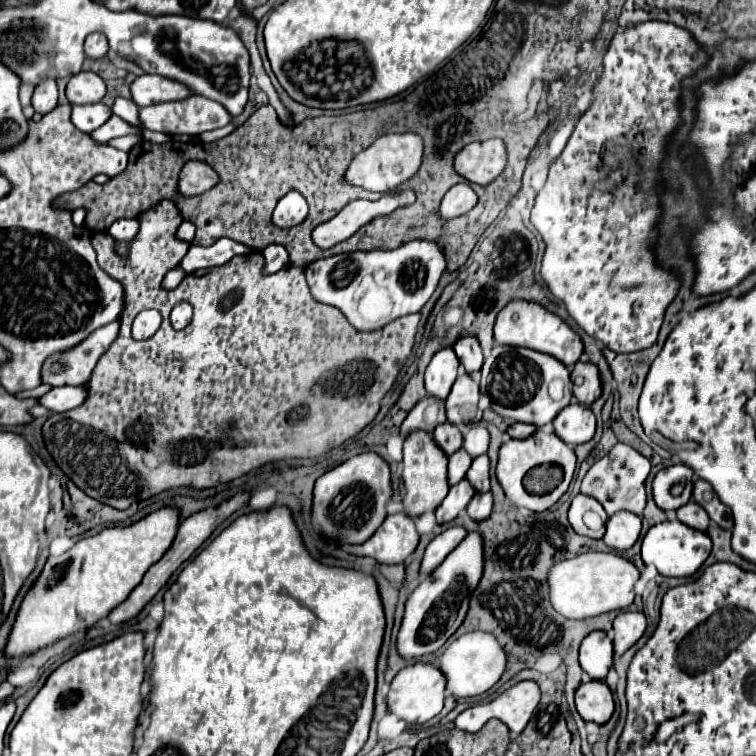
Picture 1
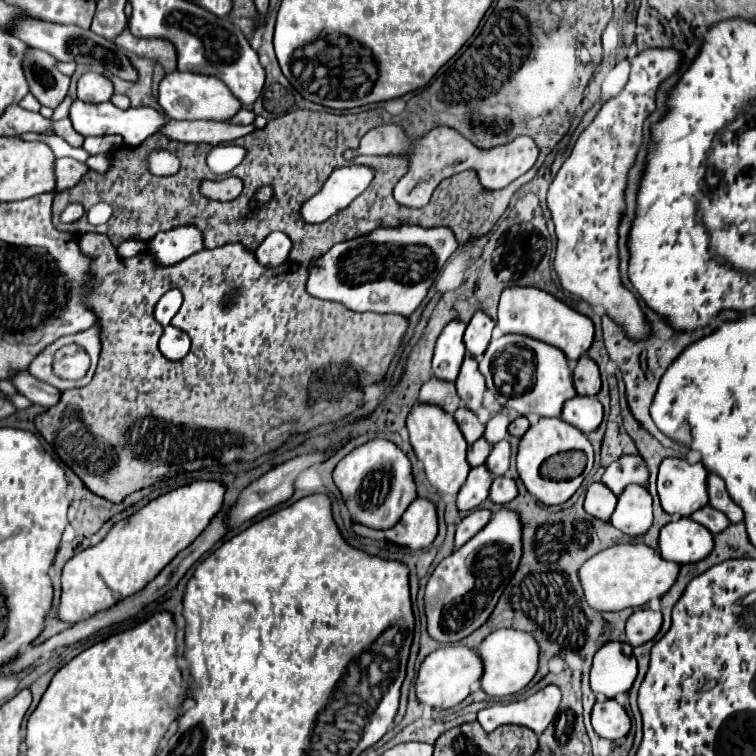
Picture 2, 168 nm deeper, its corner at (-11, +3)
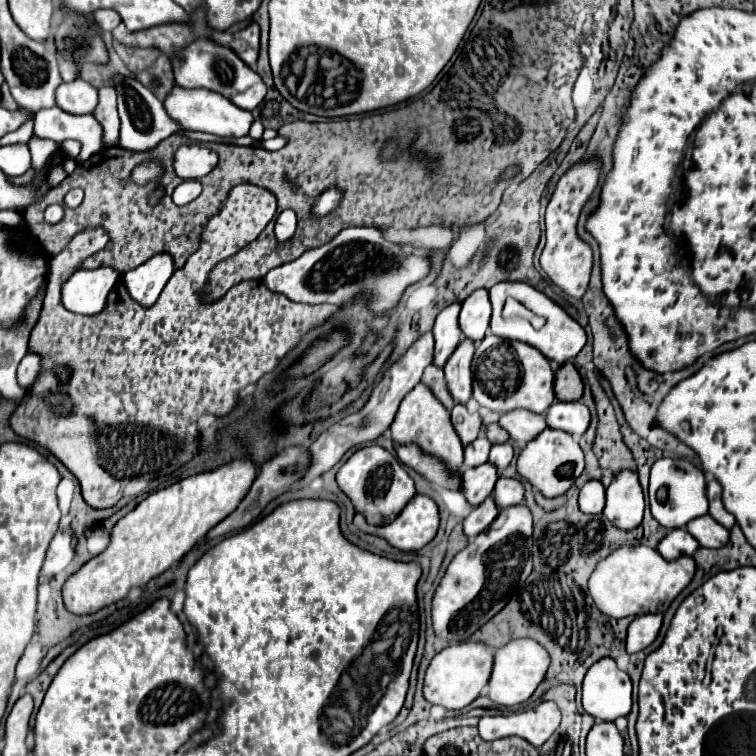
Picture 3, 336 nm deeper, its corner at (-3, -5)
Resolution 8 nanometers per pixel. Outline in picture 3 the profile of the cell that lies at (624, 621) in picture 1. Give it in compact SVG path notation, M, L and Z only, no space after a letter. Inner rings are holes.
M642 614L638 616L630 628L628 628L628 638L626 638L626 650L628 654L640 652L646 646L650 646L662 626L662 614Z

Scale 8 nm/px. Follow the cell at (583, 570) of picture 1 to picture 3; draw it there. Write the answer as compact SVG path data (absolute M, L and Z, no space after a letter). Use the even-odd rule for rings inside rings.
M622 546L604 558L590 576L588 588L596 606L612 618L640 616L648 612L666 612L674 598L692 582L696 562L692 556L682 556L672 562L664 560L658 550L648 546Z

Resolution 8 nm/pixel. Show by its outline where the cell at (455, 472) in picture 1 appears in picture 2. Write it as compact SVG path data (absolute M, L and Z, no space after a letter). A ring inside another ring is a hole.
M484 438L476 440L476 442L468 448L468 464L470 464L470 468L476 468L476 466L484 464L486 458L488 458L488 454L490 454L488 442L486 442Z

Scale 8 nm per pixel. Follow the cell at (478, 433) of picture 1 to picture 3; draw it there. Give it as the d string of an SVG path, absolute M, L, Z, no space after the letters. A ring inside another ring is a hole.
M512 410L500 418L500 426L510 434L512 440L516 440L516 442L526 440L526 444L528 444L548 424L544 420L544 414L536 414L536 412L528 412L528 410Z

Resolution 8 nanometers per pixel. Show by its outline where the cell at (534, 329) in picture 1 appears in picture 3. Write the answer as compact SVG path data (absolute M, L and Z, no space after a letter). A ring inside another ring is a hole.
M500 282L500 284L494 284L494 286L490 288L490 300L492 300L490 332L496 334L496 336L500 336L500 338L520 340L520 342L524 342L524 344L530 344L530 346L538 348L548 360L554 360L554 362L558 362L558 364L564 364L564 362L572 360L572 358L584 348L584 344L586 344L586 332L584 332L584 328L582 328L576 320L572 320L554 300L550 300L546 294L542 294L540 290L536 290L536 288L532 288L532 286L524 284L524 282ZM508 296L516 298L520 304L524 304L524 306L526 306L530 312L534 312L536 316L546 318L544 328L540 328L540 330L530 328L528 332L526 332L526 330L524 330L524 332L518 332L516 326L506 326L504 320L502 320L502 316L500 316L500 312L502 312L502 308L504 308L504 300L506 300Z

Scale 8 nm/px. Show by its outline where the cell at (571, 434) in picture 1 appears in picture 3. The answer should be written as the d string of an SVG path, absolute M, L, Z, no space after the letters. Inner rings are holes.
M556 400L546 414L550 428L564 430L574 438L580 438L590 424L590 410L582 402L560 402Z

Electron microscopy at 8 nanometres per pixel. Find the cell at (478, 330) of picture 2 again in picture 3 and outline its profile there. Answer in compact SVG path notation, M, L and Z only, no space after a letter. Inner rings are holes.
M480 288L462 302L460 330L464 332L466 338L478 344L488 332L488 322L490 322L490 298L488 290Z

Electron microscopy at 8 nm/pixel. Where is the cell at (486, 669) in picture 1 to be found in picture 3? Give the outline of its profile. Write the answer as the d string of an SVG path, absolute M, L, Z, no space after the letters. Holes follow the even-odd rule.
M520 638L508 642L504 648L496 650L496 662L492 670L492 678L488 682L488 696L498 706L514 706L520 702L526 702L538 684L544 680L550 666L548 650L542 644L536 644L536 640Z

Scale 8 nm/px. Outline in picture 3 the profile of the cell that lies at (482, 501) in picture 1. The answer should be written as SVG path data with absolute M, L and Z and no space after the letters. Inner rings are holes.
M500 478L492 496L500 508L520 504L524 500L524 484L516 478Z

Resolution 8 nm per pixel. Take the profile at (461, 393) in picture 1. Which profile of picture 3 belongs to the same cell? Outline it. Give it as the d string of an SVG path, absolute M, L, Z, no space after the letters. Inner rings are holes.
M464 338L442 368L446 374L448 390L458 404L466 404L472 396L472 370L470 370L472 356L474 356L474 342Z

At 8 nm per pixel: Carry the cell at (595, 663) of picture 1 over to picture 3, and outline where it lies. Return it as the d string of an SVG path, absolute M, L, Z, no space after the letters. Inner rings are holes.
M612 658L596 662L582 684L582 706L594 720L614 722L632 708L630 676Z

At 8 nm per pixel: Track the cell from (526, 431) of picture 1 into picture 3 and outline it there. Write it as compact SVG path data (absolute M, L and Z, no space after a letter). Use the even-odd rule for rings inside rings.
M488 424L488 426L486 426L486 438L488 438L492 444L496 444L496 442L508 440L510 436L508 436L508 432L504 432L504 428L500 428L500 424Z

